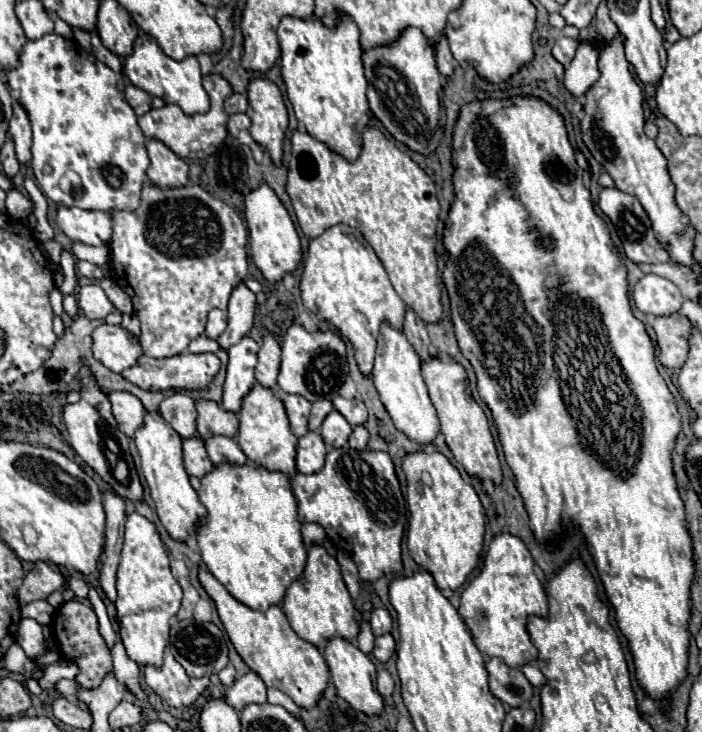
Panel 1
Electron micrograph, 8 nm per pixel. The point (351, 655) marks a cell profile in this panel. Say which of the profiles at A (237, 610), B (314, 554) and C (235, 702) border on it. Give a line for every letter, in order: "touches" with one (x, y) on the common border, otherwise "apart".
A: touches (326, 663)
B: touches (340, 637)
C: apart

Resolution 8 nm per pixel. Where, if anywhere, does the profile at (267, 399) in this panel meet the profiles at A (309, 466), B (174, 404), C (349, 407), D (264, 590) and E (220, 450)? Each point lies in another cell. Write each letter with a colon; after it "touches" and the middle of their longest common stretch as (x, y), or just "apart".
A: touches (295, 454)
B: apart
C: apart
D: touches (271, 468)
E: touches (240, 448)

